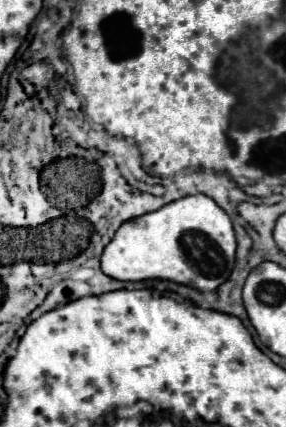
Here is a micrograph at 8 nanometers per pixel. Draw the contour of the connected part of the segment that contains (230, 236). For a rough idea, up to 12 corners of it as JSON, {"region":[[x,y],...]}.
{"region":[[187,195],[125,221],[101,255],[119,281],[213,291],[235,265],[229,215]]}

